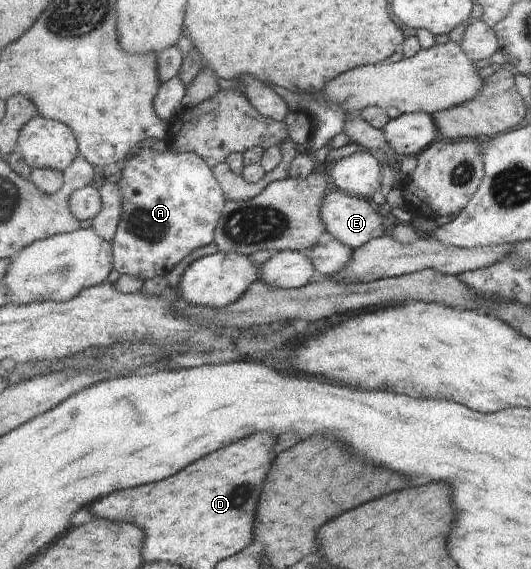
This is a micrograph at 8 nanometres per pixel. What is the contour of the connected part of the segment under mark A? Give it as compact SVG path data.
M140 148L120 171L117 184L122 193L124 211L112 242L112 255L114 269L121 275L134 275L142 281L160 275L166 276L190 253L215 241L215 233L219 229L227 201L213 168L198 153L179 154L170 149L158 152L152 148Z

